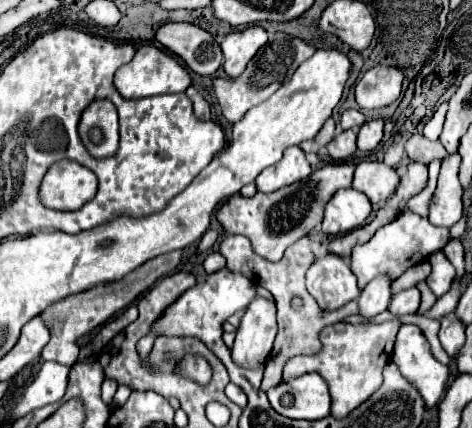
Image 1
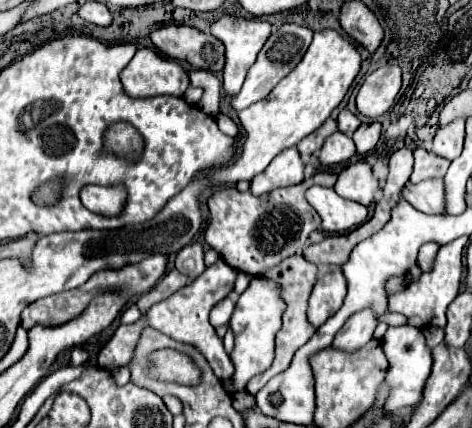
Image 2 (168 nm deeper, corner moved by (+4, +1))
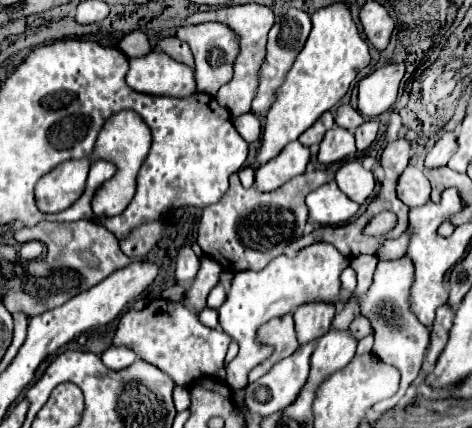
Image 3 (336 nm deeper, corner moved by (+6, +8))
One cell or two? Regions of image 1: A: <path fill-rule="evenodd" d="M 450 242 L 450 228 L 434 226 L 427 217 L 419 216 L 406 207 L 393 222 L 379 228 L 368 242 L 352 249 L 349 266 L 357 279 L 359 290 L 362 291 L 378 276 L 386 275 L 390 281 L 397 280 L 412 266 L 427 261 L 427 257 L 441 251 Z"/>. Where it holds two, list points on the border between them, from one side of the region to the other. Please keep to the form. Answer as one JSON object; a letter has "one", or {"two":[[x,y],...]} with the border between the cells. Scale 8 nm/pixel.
{"A":"one"}

